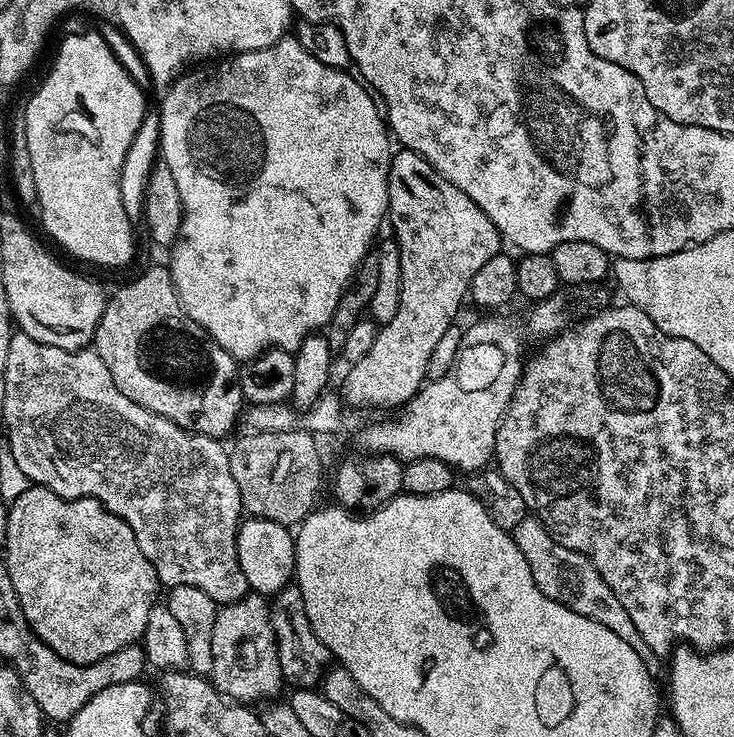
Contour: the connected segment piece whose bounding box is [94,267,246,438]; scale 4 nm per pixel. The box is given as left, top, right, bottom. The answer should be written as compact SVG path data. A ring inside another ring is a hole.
M167 267L148 268L137 280L122 285L113 296L111 293L107 297L104 313L96 327L94 351L100 355L102 362L106 362L106 370L110 370L114 386L118 386L130 402L138 402L138 406L174 422L187 432L224 438L241 419L246 401L240 389L238 361L222 350L222 346L218 346L218 342L214 342L210 334L198 326L198 322L189 318L180 304Z

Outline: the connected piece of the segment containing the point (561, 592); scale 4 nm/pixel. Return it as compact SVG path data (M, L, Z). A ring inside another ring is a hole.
M531 514L522 522L518 522L518 526L514 526L510 535L518 550L522 550L522 558L526 558L526 566L530 566L530 574L534 574L538 590L542 590L546 598L574 610L574 614L582 614L586 618L594 618L594 622L602 622L606 630L614 630L614 634L618 634L622 642L628 643L638 653L638 658L642 658L646 670L655 673L659 669L659 664L661 667L661 657L655 656L650 646L646 646L642 634L634 630L630 614L626 614L622 602L618 602L618 598L614 595L614 590L606 586L602 574L598 574L596 567L587 558L559 544L548 533L544 523Z

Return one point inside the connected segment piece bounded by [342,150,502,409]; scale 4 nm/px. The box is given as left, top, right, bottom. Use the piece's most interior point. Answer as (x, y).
(444, 239)

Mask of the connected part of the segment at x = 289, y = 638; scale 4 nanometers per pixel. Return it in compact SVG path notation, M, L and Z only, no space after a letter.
M295 586L283 588L271 597L272 625L278 646L278 662L282 666L285 681L293 689L316 688L323 681L325 672L333 663L332 651L314 634L310 618L306 618L306 602L302 602L302 590Z

